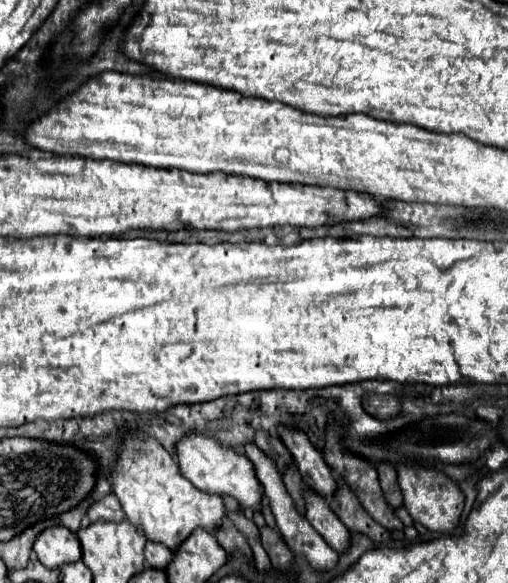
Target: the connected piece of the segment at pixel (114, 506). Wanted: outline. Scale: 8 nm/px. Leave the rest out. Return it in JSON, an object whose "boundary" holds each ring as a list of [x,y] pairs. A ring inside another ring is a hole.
{"boundary":[[[105,495],[103,499],[91,503],[82,525],[95,523],[95,521],[115,521],[115,523],[119,523],[121,519],[125,519],[125,513],[123,513],[117,497]]]}

